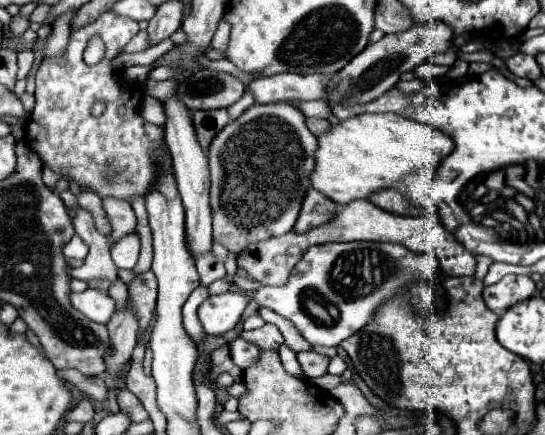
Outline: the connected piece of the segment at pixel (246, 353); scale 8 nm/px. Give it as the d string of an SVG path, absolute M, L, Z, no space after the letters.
M235 338L233 342L229 342L229 354L231 354L231 360L233 360L241 370L247 370L247 368L257 360L259 348L251 346L251 344L245 342L243 338Z

